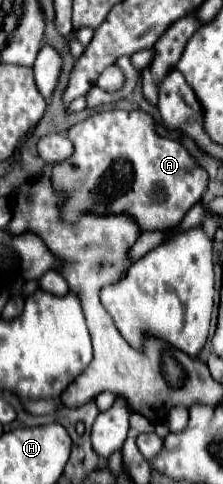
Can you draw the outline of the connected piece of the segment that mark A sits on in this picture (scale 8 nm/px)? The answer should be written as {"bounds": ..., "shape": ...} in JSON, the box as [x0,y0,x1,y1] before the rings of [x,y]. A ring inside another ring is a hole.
{"bounds":[51,111,207,231],"shape":[[[103,111],[93,113],[85,121],[73,125],[67,131],[67,137],[75,145],[75,155],[69,157],[65,163],[53,165],[51,177],[57,191],[65,191],[69,195],[67,205],[63,207],[63,215],[69,221],[75,221],[81,217],[83,211],[91,211],[97,215],[135,215],[137,225],[143,231],[163,231],[177,227],[185,213],[201,201],[201,195],[207,187],[207,171],[195,163],[195,159],[189,155],[189,151],[175,139],[163,137],[157,133],[155,119],[141,111]]]}

